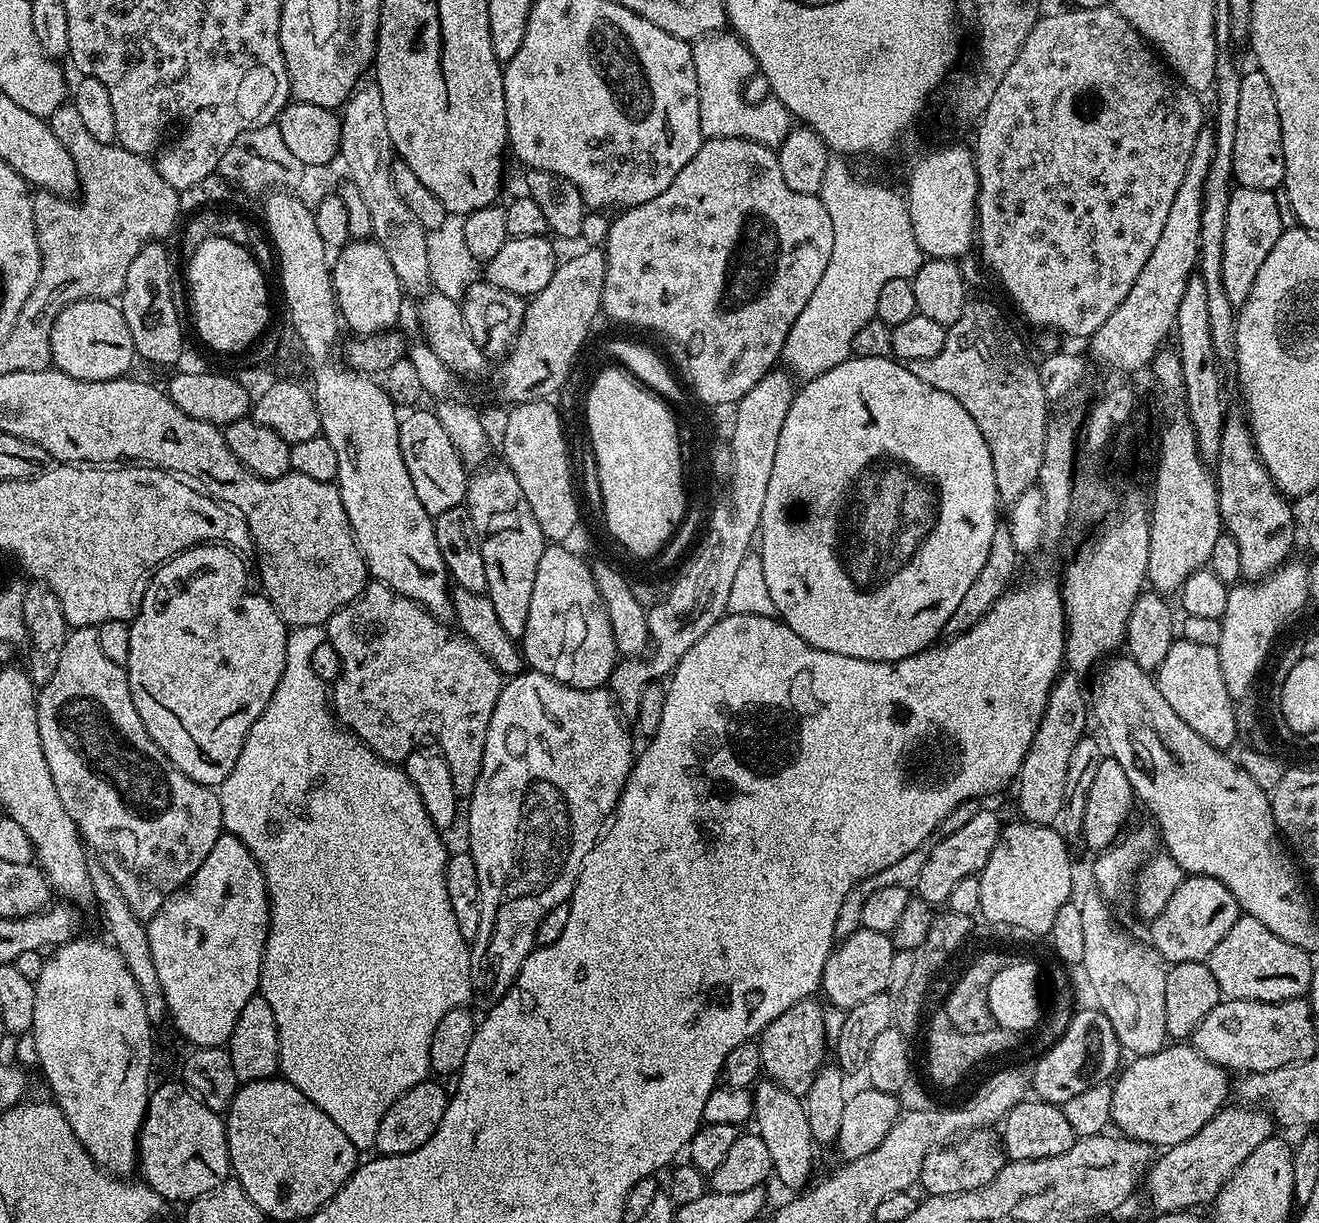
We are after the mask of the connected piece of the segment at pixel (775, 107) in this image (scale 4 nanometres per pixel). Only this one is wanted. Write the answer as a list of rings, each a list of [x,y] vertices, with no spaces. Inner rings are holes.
[[[721,30],[692,44],[694,74],[698,74],[700,135],[714,138],[746,138],[776,150],[794,127],[793,117],[778,97],[771,95],[764,75],[739,36]]]

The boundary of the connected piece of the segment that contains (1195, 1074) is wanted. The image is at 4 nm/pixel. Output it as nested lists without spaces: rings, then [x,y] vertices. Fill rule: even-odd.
[[[1172,1042],[1149,1056],[1137,1056],[1132,1062],[1133,1064],[1130,1065],[1128,1069],[1125,1067],[1123,1071],[1115,1077],[1114,1083],[1112,1084],[1112,1124],[1115,1125],[1115,1127],[1120,1127],[1121,1130],[1119,1129],[1119,1131],[1129,1140],[1135,1140],[1149,1146],[1157,1146],[1156,1144],[1161,1144],[1159,1146],[1161,1149],[1170,1149],[1178,1142],[1186,1142],[1186,1138],[1194,1138],[1194,1134],[1198,1134],[1198,1130],[1202,1130],[1202,1126],[1206,1126],[1206,1122],[1210,1122],[1210,1118],[1214,1118],[1214,1114],[1219,1112],[1221,1108],[1225,1107],[1227,1100],[1224,1099],[1227,1098],[1228,1092],[1230,1096],[1230,1080],[1228,1084],[1230,1073],[1228,1069],[1218,1066],[1206,1058],[1202,1058],[1202,1054],[1198,1054],[1198,1050],[1193,1048],[1191,1043]]]

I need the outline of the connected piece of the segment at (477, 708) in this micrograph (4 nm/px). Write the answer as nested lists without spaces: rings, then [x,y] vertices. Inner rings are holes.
[[[369,582],[365,584],[364,591],[360,593],[360,596],[357,600],[350,601],[346,607],[342,610],[338,610],[330,617],[326,622],[326,640],[327,643],[330,643],[334,646],[334,650],[338,650],[338,658],[340,659],[340,677],[337,678],[330,688],[330,707],[333,712],[336,713],[337,720],[340,721],[341,725],[347,731],[353,732],[355,736],[360,737],[361,740],[364,741],[365,744],[368,745],[369,750],[375,752],[377,756],[383,758],[383,760],[389,762],[402,762],[403,760],[411,754],[416,748],[421,747],[425,742],[432,742],[428,740],[436,740],[435,747],[439,749],[439,751],[444,753],[444,756],[448,760],[448,765],[450,766],[450,770],[452,771],[452,777],[454,778],[454,786],[456,787],[456,795],[460,798],[467,798],[472,795],[472,791],[474,790],[474,786],[478,782],[478,774],[482,770],[482,754],[484,753],[484,747],[486,746],[486,730],[490,726],[490,718],[494,714],[494,706],[498,702],[498,694],[500,693],[502,687],[502,677],[500,675],[500,671],[495,668],[494,665],[490,662],[490,658],[486,658],[482,654],[482,650],[478,650],[478,646],[474,646],[468,639],[465,638],[459,631],[447,628],[445,621],[443,619],[437,618],[432,615],[432,613],[426,611],[426,609],[421,604],[416,604],[410,598],[406,598],[402,594],[398,594],[394,589],[389,586],[389,584],[383,582]]]

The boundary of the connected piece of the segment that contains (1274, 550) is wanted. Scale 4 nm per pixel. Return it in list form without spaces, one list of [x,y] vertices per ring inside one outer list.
[[[1229,415],[1225,419],[1220,453],[1214,462],[1214,481],[1223,531],[1238,542],[1238,558],[1242,561],[1240,575],[1248,582],[1263,580],[1293,555],[1296,524],[1292,521],[1292,508],[1288,505],[1291,503],[1284,493],[1278,491],[1266,466],[1260,461],[1252,431],[1241,417],[1239,420]]]

